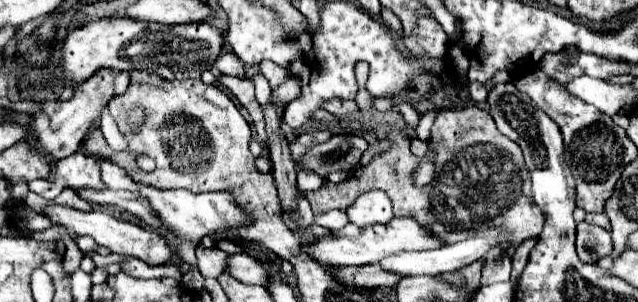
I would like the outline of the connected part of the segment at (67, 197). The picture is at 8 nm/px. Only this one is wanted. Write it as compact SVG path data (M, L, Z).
M64 188L64 190L54 198L54 204L78 208L78 210L90 210L90 204L88 204L84 198L80 198L80 196L76 194L76 190L72 190L72 188Z

